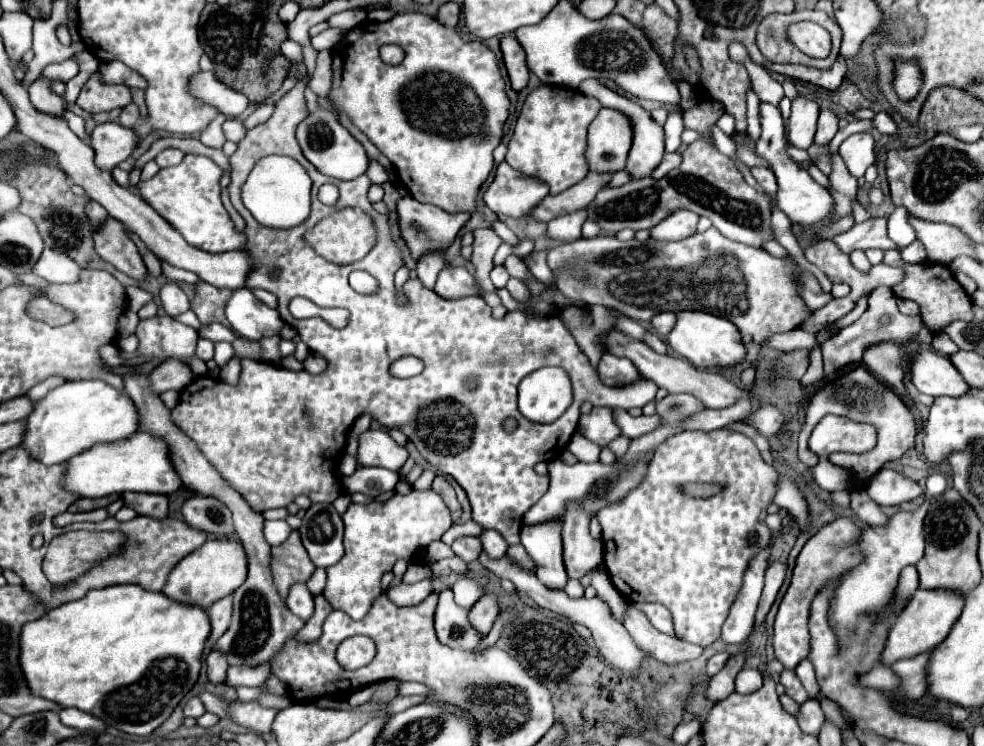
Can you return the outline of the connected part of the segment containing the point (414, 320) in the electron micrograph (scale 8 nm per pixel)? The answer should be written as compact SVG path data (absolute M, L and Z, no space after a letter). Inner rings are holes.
M298 82L278 100L276 112L268 122L248 130L246 138L238 144L238 150L230 156L232 182L228 190L234 208L246 220L246 250L256 260L246 286L276 294L281 318L298 331L300 340L306 342L312 352L326 358L328 366L322 374L314 376L304 370L294 372L244 358L238 386L230 386L210 376L196 376L180 392L180 402L172 410L172 422L196 442L208 462L236 492L240 492L252 510L266 512L270 508L284 508L298 494L306 494L312 504L332 504L342 496L338 474L334 472L344 454L348 430L356 418L370 414L380 426L404 432L434 468L452 476L466 490L472 506L472 520L476 524L498 530L510 546L518 544L524 512L548 490L548 480L536 474L534 466L542 460L560 458L576 430L578 408L582 402L590 400L594 406L624 410L642 408L654 400L658 386L648 378L624 386L602 384L596 368L556 314L508 312L502 320L496 320L484 298L470 296L448 300L434 290L424 288L420 280L408 280L404 284L410 306L400 308L396 304L394 274L404 266L404 258L392 240L388 216L376 212L368 200L370 180L358 176L350 182L340 182L320 174L304 158L296 142L294 130L308 116L304 88L306 84ZM268 154L282 154L298 160L314 180L312 212L300 226L288 230L262 226L240 200L240 188L248 178L248 172ZM326 182L340 190L336 206L326 206L318 200L318 188ZM346 206L360 206L374 218L378 244L364 260L338 266L318 256L306 244L304 232L324 216ZM352 270L374 270L380 292L364 296L352 290L348 284L348 274ZM294 296L304 296L322 308L346 308L350 320L344 328L334 328L322 318L296 319L288 312L288 302ZM402 356L420 358L424 362L422 374L406 380L394 378L388 372L390 364ZM542 366L564 368L574 386L572 406L552 424L530 422L516 406L520 380ZM466 380L476 384L474 390L466 386ZM508 418L516 420L512 432L504 430L504 420Z

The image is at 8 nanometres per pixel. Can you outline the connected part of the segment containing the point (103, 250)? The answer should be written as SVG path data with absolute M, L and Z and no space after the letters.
M106 218L94 232L94 244L96 252L120 272L138 280L146 276L146 268L136 250L136 244L130 240L128 230L120 220Z

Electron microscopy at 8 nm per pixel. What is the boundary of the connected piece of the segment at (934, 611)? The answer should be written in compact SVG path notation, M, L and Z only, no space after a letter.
M916 590L914 596L910 598L908 606L902 610L902 614L898 616L896 624L892 626L886 646L880 654L880 664L882 666L892 666L896 660L902 658L912 658L924 652L930 652L932 648L936 648L950 632L950 628L954 626L954 620L960 616L964 606L964 596L956 594L956 592L938 592L938 590Z

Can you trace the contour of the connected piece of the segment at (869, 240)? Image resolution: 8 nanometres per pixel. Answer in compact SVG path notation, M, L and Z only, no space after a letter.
M870 218L862 224L854 224L848 232L834 236L833 240L840 244L840 250L846 254L856 249L898 250L898 246L888 238L886 218Z

